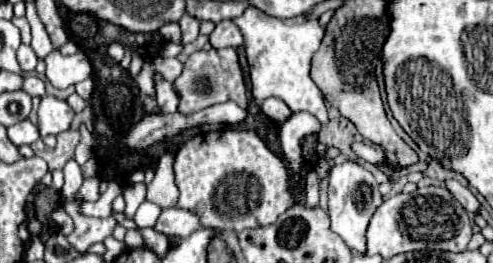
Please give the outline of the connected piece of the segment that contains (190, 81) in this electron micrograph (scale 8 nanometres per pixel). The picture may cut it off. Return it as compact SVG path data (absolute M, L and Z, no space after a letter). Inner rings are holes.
M210 49L210 51L192 53L188 61L184 63L182 75L176 77L172 85L176 87L176 93L180 95L178 111L182 115L192 115L214 103L226 103L226 101L236 101L240 107L248 107L244 73L242 73L242 67L238 63L238 55L234 49L228 49L228 51Z

